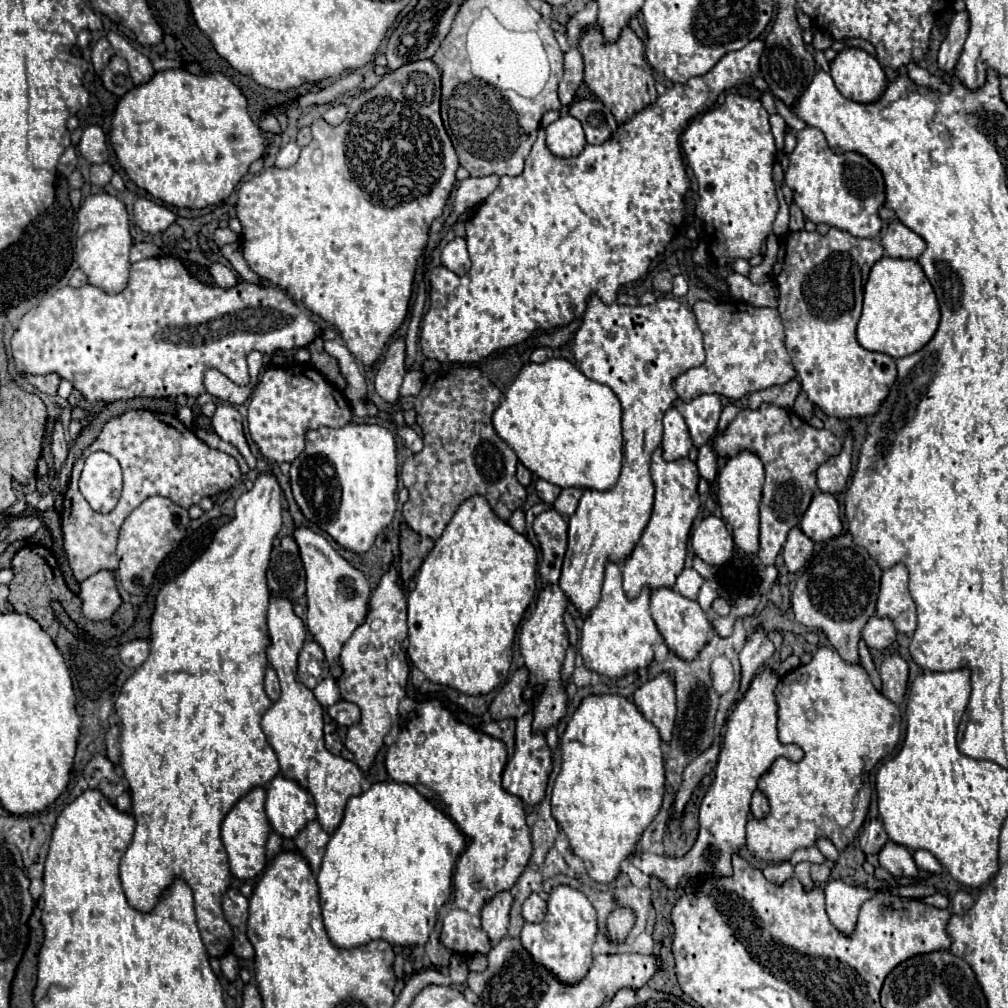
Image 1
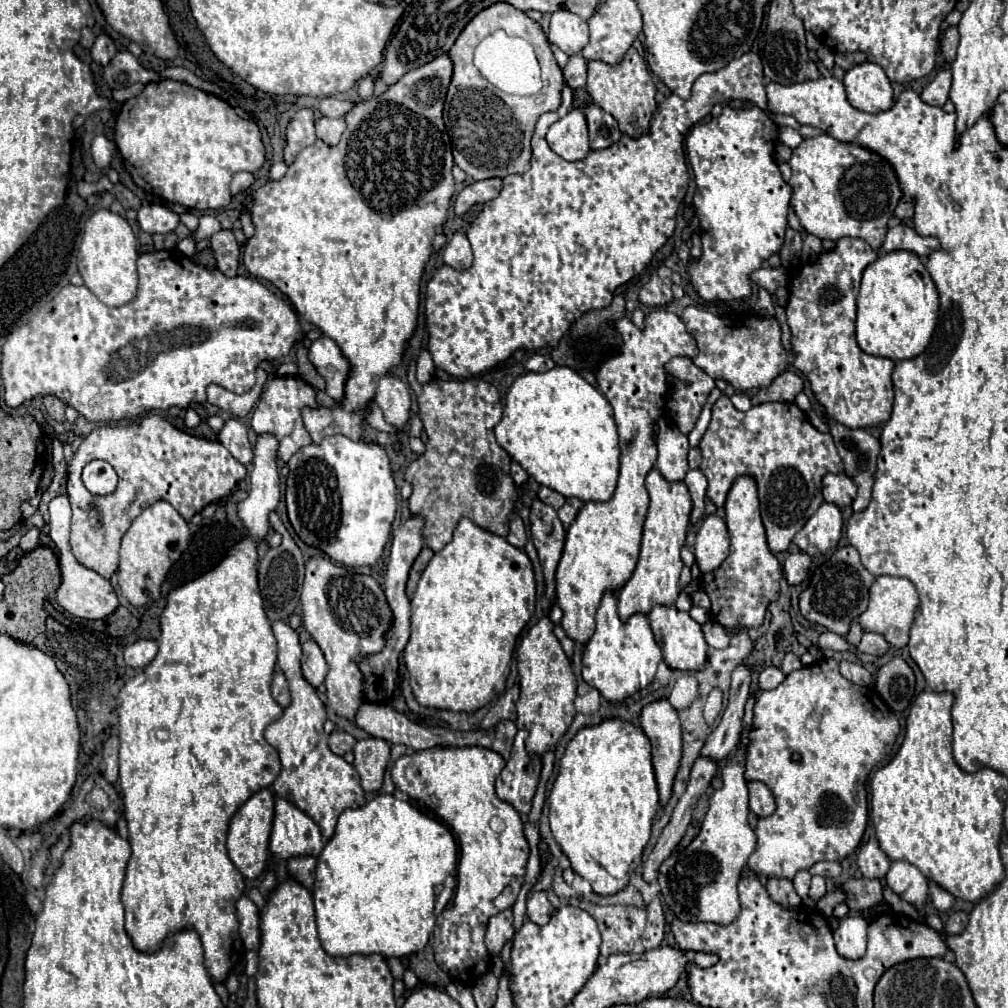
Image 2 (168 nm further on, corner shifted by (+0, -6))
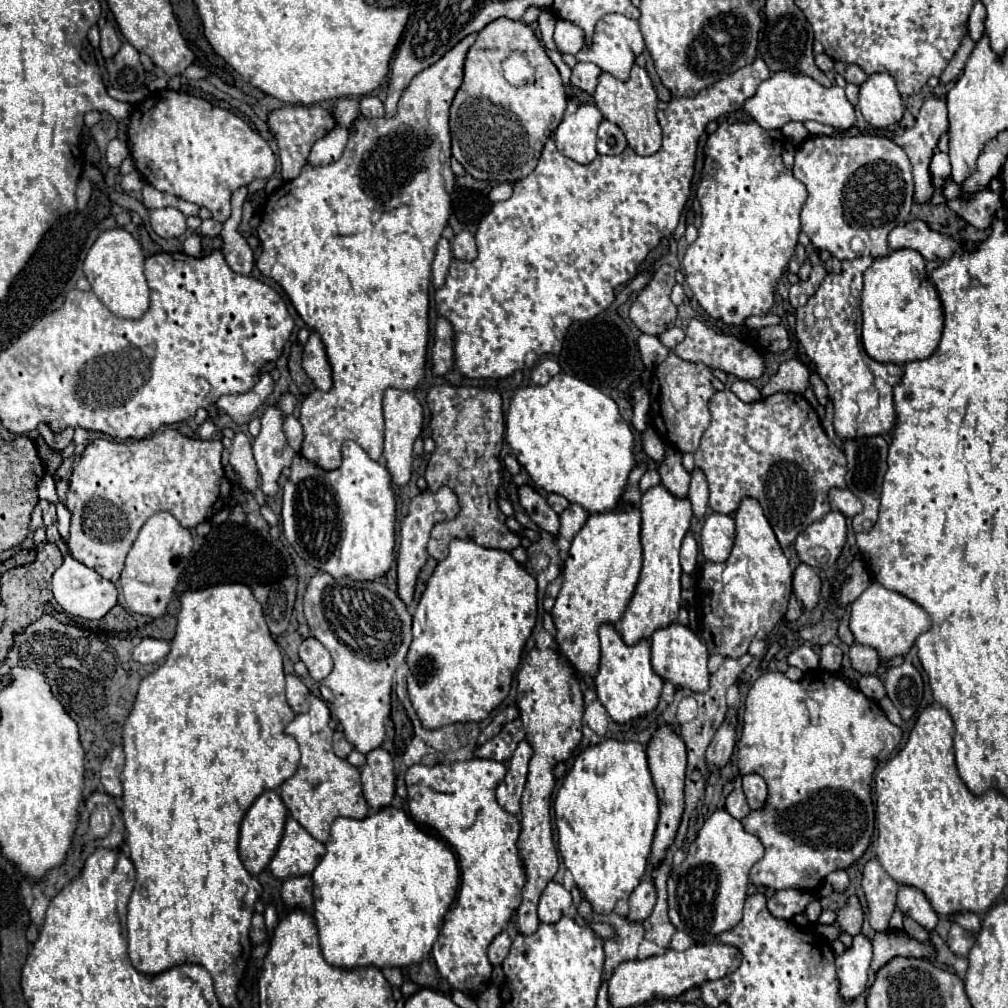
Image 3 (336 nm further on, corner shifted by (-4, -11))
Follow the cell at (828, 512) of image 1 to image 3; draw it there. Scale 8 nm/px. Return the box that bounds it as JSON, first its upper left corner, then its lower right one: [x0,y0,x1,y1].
[796,511,846,571]

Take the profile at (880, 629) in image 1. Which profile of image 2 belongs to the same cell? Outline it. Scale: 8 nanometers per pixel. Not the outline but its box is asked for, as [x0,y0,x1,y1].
[856,632,888,656]

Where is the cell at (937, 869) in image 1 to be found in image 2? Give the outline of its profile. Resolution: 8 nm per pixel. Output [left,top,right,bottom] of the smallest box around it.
[930,882,954,912]

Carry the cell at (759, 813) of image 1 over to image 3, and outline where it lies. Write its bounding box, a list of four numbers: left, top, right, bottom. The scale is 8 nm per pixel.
[742,775,768,809]

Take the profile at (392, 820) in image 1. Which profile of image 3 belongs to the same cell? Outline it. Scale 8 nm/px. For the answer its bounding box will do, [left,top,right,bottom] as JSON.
[312,807,460,967]

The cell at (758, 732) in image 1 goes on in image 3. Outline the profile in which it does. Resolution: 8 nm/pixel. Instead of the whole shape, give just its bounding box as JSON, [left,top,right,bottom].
[668,809,762,941]

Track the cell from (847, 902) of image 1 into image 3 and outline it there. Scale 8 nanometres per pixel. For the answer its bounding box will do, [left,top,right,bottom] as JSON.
[836,933,872,1001]

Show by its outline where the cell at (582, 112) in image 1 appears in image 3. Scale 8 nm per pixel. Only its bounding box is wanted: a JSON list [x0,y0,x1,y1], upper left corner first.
[598,121,626,155]

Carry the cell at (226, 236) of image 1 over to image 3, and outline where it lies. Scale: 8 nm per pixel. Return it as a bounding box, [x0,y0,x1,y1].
[220,187,254,275]

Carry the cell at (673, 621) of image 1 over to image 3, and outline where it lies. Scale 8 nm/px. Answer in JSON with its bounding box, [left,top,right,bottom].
[650,623,708,691]

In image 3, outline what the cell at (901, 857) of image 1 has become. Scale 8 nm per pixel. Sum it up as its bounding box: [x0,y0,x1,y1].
[898,885,938,931]

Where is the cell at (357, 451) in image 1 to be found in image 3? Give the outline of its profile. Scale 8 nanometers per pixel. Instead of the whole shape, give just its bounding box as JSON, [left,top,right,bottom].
[282,441,396,581]

